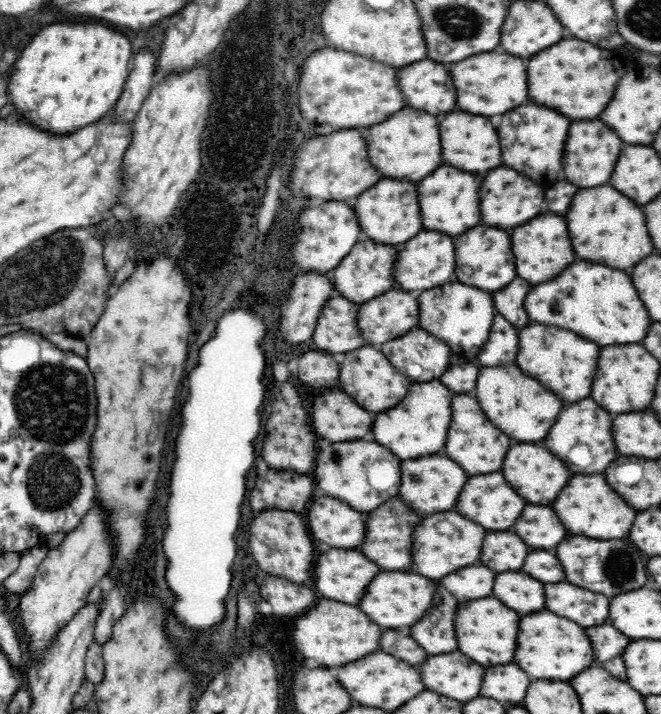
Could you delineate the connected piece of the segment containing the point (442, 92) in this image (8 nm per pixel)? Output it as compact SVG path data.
M428 58L402 68L398 72L398 86L410 108L426 110L428 114L458 110L448 70Z

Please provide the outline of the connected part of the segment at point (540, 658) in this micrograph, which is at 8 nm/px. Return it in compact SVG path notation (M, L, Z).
M542 610L536 614L528 614L520 620L518 648L514 654L514 662L522 670L526 670L530 678L570 680L572 676L582 672L586 666L594 664L594 656L592 656L592 648L582 626Z

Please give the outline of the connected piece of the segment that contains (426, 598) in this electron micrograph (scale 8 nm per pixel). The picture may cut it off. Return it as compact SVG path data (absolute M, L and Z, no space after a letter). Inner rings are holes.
M380 572L378 576L372 578L370 586L366 588L366 594L362 596L362 602L360 602L360 610L364 614L368 614L370 620L374 620L376 624L380 624L384 628L412 626L430 608L434 590L436 590L436 584L418 574Z

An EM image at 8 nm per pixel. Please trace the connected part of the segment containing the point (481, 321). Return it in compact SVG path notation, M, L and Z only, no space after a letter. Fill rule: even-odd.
M456 282L456 284L444 284L440 288L422 292L418 302L420 302L418 326L422 330L430 332L432 336L440 338L444 344L448 344L452 348L452 352L456 356L460 356L459 362L472 363L478 368L478 371L482 370L483 366L480 364L477 354L488 340L488 332L490 332L490 326L492 326L496 313L492 294L478 290L474 286L464 286L464 284Z

